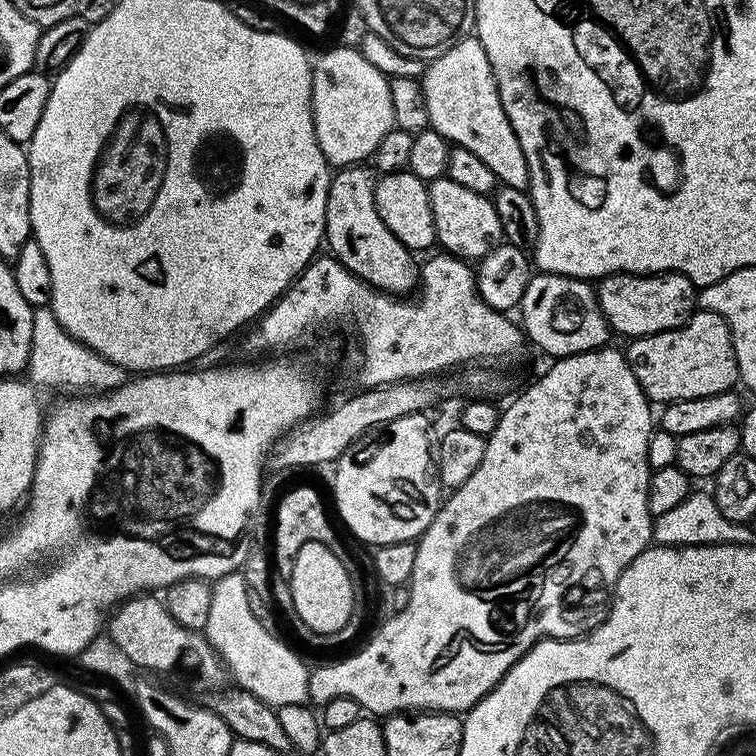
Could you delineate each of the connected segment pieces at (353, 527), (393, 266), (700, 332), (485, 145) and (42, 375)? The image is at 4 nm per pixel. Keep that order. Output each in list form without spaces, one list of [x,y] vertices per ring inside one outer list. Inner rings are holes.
[[[423,412],[394,418],[394,422],[383,425],[379,433],[381,436],[377,440],[359,445],[360,460],[356,460],[355,451],[349,450],[335,461],[336,481],[332,484],[332,492],[336,495],[336,508],[340,511],[345,526],[358,539],[365,540],[372,544],[371,546],[415,541],[428,529],[430,522],[436,517],[436,511],[440,509],[442,489],[436,474],[434,436],[432,440],[432,428],[428,425],[428,418]]]
[[[363,163],[350,164],[333,175],[326,198],[326,248],[346,270],[379,292],[408,294],[417,287],[420,264],[412,249],[402,246],[402,242],[390,234],[386,222],[382,222],[374,202],[377,179],[377,173]]]
[[[697,310],[681,328],[653,336],[638,336],[629,344],[632,345],[626,348],[626,355],[630,370],[634,378],[638,378],[649,401],[660,406],[675,400],[706,398],[730,392],[740,380],[728,323],[713,312]]]
[[[475,35],[459,40],[425,67],[419,81],[432,129],[455,147],[470,150],[470,154],[482,158],[503,187],[527,189],[526,158],[522,146],[518,146],[518,134],[514,134],[514,126],[510,126],[510,118],[502,110],[502,98],[482,42]]]
[[[51,307],[38,308],[32,313],[34,330],[32,353],[28,359],[26,376],[44,388],[61,388],[64,394],[99,394],[119,388],[126,379],[125,369],[102,358],[82,342],[75,340],[58,322]]]

